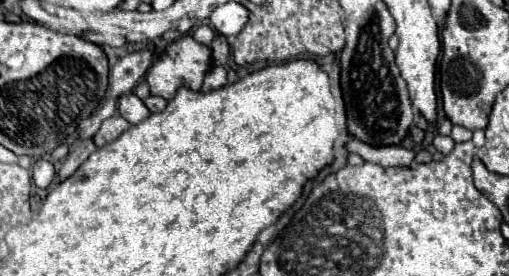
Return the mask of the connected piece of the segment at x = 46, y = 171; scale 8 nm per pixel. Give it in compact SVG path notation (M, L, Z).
M36 159L30 171L32 171L36 187L40 187L40 189L46 189L56 175L56 169L54 169L52 161L48 161L48 159Z

